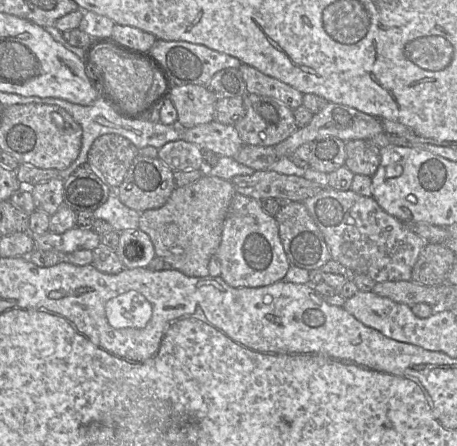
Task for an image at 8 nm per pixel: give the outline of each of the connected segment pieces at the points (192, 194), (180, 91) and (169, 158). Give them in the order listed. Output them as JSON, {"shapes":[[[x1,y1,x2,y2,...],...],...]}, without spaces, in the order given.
{"shapes":[[[203,175,193,183,176,186,163,206,142,212,138,228,150,237,156,256,172,269,190,277,208,276,209,261,220,245,224,221,235,194,231,181]],[[174,85,167,99,174,104,177,122,184,128,192,128,214,120,218,98,204,85]],[[179,139,158,150,158,158,173,172,202,169,202,150,191,142]]]}

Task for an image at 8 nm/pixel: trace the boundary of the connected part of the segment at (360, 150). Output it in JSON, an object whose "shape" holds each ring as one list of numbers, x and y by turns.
{"shape":[[369,140,345,141,345,166,354,174,372,177,380,164,380,152]]}

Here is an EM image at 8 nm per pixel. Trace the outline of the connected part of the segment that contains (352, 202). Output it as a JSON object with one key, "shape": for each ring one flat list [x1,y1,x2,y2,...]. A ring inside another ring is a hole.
{"shape":[[323,188,303,203,320,229,332,260,354,273,369,276,376,283,411,280,413,266,427,243,385,212,372,196]]}

